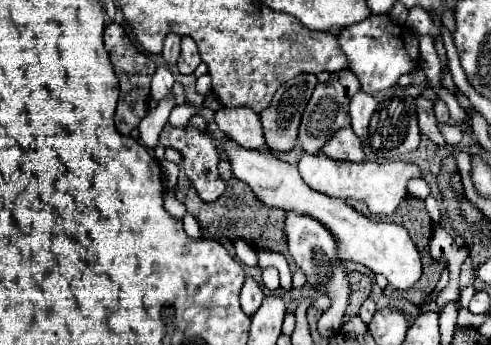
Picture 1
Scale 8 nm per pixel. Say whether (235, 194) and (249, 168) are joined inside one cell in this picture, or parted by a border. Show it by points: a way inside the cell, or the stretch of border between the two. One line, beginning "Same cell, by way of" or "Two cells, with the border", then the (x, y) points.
Two cells, with the border (228, 161), (233, 176), (247, 183), (259, 197), (259, 200), (262, 200), (267, 206), (279, 207), (285, 212)

